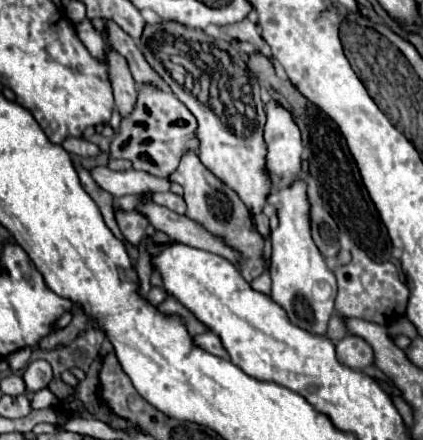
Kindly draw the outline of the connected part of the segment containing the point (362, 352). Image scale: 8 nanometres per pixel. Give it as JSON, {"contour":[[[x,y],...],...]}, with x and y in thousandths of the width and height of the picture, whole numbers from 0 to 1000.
{"contour":[[[818,761],[813,770],[794,780],[794,811],[809,830],[827,839],[846,839],[846,843],[875,839],[884,825],[879,789],[861,770],[837,761]]]}

